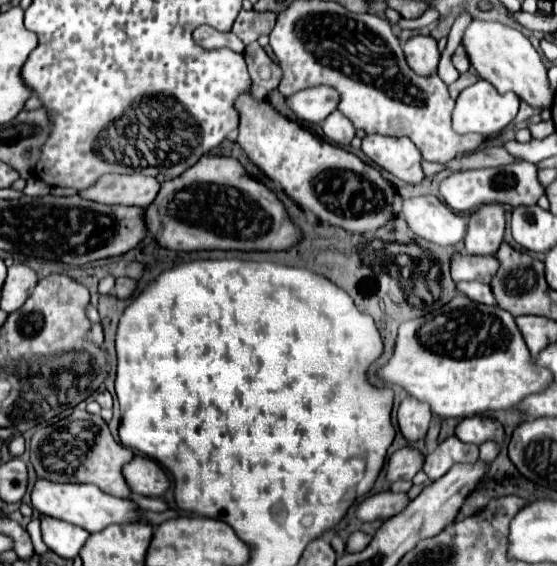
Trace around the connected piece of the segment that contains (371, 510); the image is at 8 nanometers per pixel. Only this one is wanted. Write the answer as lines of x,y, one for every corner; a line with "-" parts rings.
383,491
377,495
367,497
355,511
355,517
361,521
385,521
391,519
393,515
401,513
409,505
409,495
407,493
393,493
393,491

